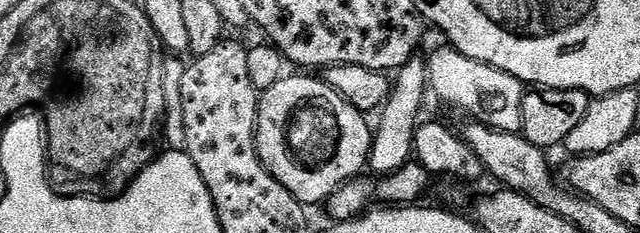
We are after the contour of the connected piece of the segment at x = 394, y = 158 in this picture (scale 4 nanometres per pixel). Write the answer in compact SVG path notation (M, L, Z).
M415 56L407 65L396 71L395 83L392 85L389 98L379 111L381 119L378 120L377 126L375 122L373 130L373 147L369 153L368 169L374 175L390 174L410 161L413 154L413 135L422 117L421 105L425 102L425 94L427 98L429 74L425 70L425 63L424 57Z

